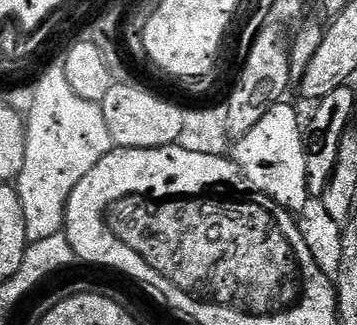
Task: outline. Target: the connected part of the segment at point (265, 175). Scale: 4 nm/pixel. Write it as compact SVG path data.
M284 100L273 108L269 108L269 112L265 116L261 116L257 128L252 128L243 138L234 139L233 160L246 174L247 183L254 190L259 190L265 196L269 196L286 210L300 212L299 210L305 209L307 202L309 203L307 173L305 172L305 130L302 125L299 127L299 114L289 103L290 101Z

